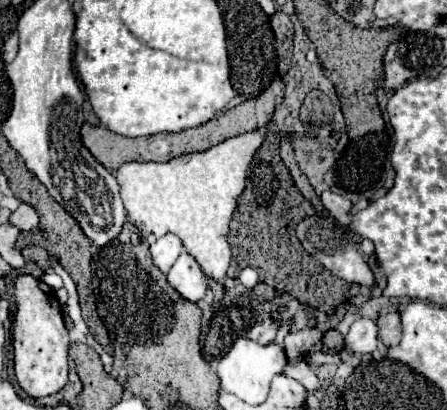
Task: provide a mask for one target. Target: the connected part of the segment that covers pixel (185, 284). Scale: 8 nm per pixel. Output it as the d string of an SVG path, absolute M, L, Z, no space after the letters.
M182 253L176 263L172 265L172 269L168 271L168 283L188 301L192 303L198 303L206 289L208 289L208 283L206 283L206 275L202 273L200 265L196 263L194 257L190 257L188 253Z

